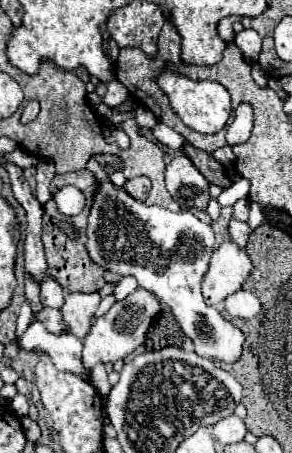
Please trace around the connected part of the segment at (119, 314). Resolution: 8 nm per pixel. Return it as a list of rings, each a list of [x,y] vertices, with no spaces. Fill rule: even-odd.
[[[137,288],[131,292],[125,300],[119,300],[111,306],[111,310],[97,318],[89,336],[83,340],[83,364],[85,368],[93,368],[99,362],[115,362],[119,358],[129,356],[137,346],[145,342],[145,334],[151,326],[151,320],[161,312],[159,300],[153,292],[147,292],[145,288]]]

